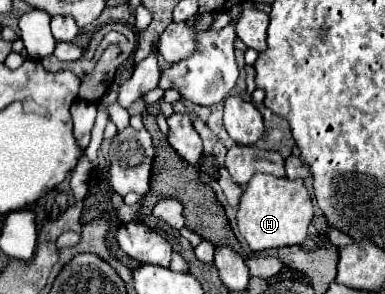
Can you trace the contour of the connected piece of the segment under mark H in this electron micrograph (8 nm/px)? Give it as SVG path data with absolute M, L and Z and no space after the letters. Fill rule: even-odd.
M256 173L244 189L238 205L236 227L250 251L266 251L272 247L292 247L302 245L308 237L308 225L314 217L312 199L302 181L278 179L266 173Z

